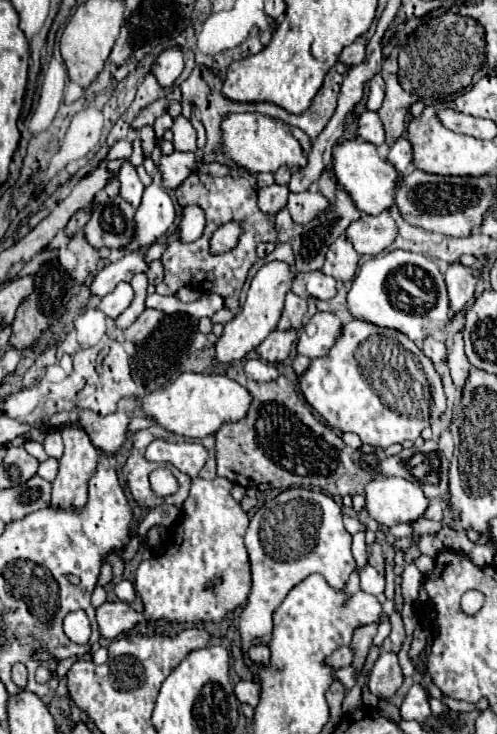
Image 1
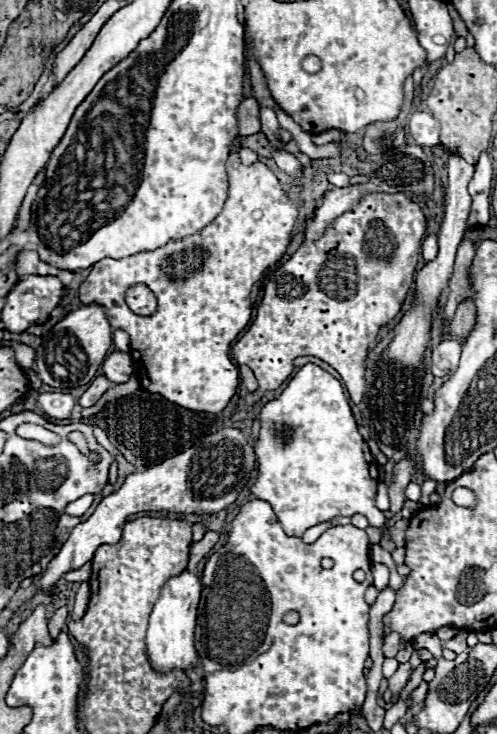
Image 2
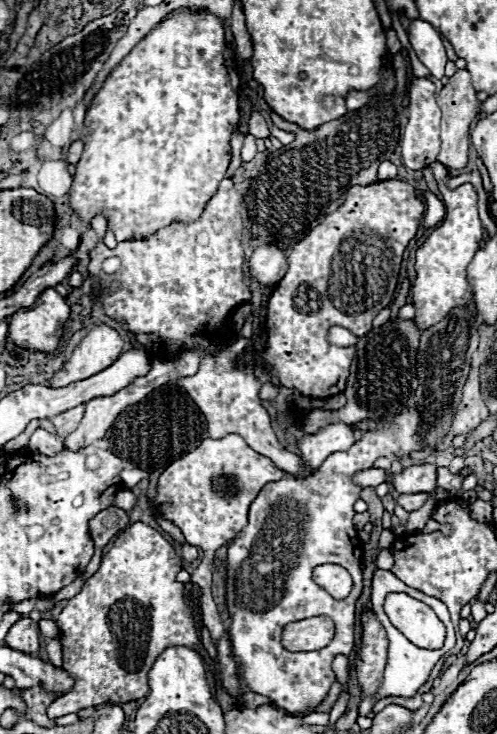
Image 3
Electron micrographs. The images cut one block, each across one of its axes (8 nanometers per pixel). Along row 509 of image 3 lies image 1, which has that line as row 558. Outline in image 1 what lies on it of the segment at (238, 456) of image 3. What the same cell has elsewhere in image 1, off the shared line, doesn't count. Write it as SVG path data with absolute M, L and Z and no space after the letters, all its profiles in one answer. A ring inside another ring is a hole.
M196 476L192 480L190 494L182 506L182 516L172 524L174 534L170 536L170 542L160 556L152 556L144 560L140 566L144 566L144 610L136 612L126 602L106 602L100 608L96 608L96 622L100 626L100 634L104 638L118 638L122 634L128 634L138 624L160 624L160 622L222 622L226 614L230 614L240 604L246 604L252 582L250 582L250 560L244 546L244 534L248 528L248 514L242 510L242 506L232 498L232 482L226 478L216 476L214 480L204 480Z

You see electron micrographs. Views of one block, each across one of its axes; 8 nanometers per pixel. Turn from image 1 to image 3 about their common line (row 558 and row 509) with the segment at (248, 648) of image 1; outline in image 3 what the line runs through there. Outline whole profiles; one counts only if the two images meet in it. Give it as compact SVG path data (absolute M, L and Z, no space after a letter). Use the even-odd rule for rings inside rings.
M402 410L400 412L400 436L398 440L390 440L390 436L382 432L366 432L362 440L358 440L348 452L336 452L326 458L326 462L320 466L320 470L308 478L284 478L278 482L266 484L256 500L250 506L248 524L234 540L228 544L228 556L226 556L226 612L230 618L228 634L232 640L232 650L238 656L240 662L240 680L244 686L248 686L252 692L266 696L274 708L284 710L294 716L304 716L314 712L314 708L328 696L328 690L332 682L336 682L336 676L332 672L332 660L338 654L350 656L354 650L354 626L356 626L356 600L362 594L362 542L358 540L358 532L352 524L354 502L360 498L362 488L352 482L354 472L372 468L378 456L406 456L410 452L422 450L424 442L418 440L416 432L420 426L418 410ZM320 564L338 564L344 566L354 580L354 588L348 598L334 600L324 588L320 588L312 580L312 570ZM312 616L328 616L336 624L336 634L332 642L318 652L288 652L280 644L280 630L288 622L296 622L302 618Z

